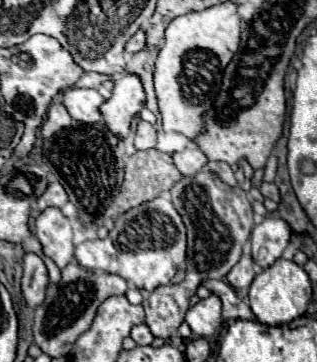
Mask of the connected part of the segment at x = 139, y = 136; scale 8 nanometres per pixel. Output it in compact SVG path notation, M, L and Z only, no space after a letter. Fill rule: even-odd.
M139 121L137 123L135 147L137 149L151 149L151 147L155 147L155 127L151 123L147 123L147 121Z

